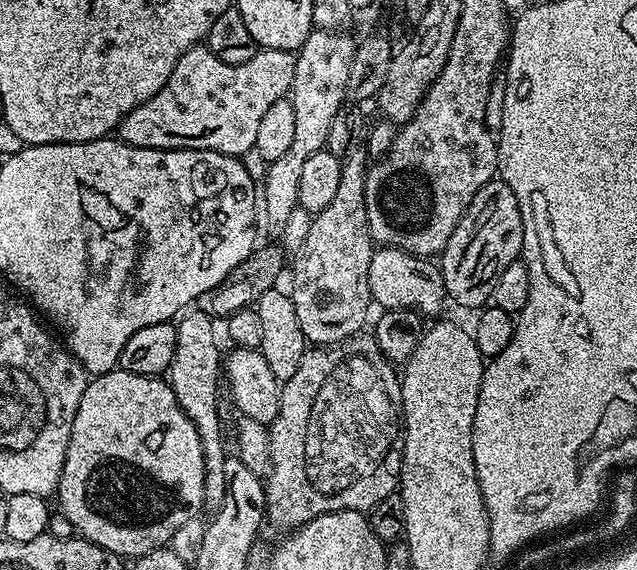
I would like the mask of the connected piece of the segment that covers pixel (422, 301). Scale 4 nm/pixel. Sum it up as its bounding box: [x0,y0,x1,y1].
[370,247,446,315]

